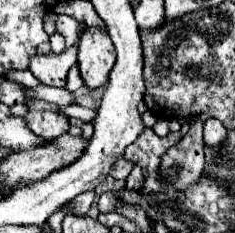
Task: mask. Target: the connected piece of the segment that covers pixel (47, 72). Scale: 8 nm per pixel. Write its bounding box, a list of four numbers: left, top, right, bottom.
[28,47,76,87]

